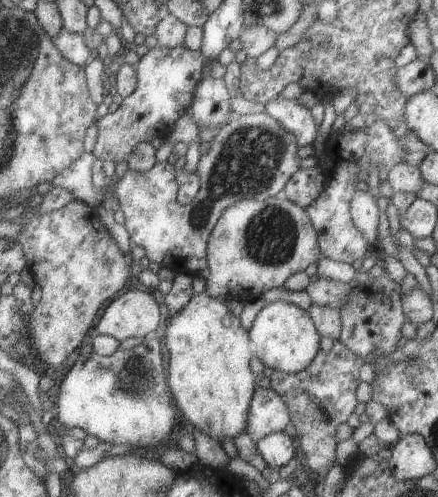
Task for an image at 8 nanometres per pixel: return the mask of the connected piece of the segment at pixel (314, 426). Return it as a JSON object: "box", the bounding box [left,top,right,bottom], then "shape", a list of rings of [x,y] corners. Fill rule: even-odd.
{"box":[269,339,365,481],"shape":[[[337,339],[328,352],[317,351],[305,369],[294,374],[273,370],[269,375],[270,388],[285,402],[295,430],[294,437],[297,437],[299,447],[305,455],[307,467],[316,473],[318,481],[335,464],[335,427],[339,423],[345,423],[358,403],[355,400],[355,389],[361,382],[358,369],[364,362],[365,359],[355,355]]]}

